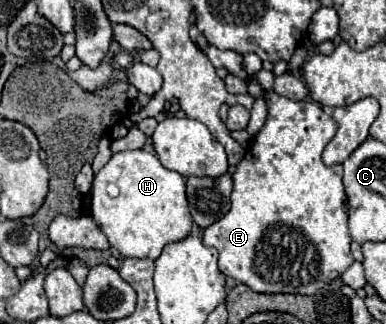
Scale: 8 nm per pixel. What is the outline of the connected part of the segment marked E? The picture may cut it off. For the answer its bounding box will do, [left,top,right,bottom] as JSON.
[201,45,355,295]

